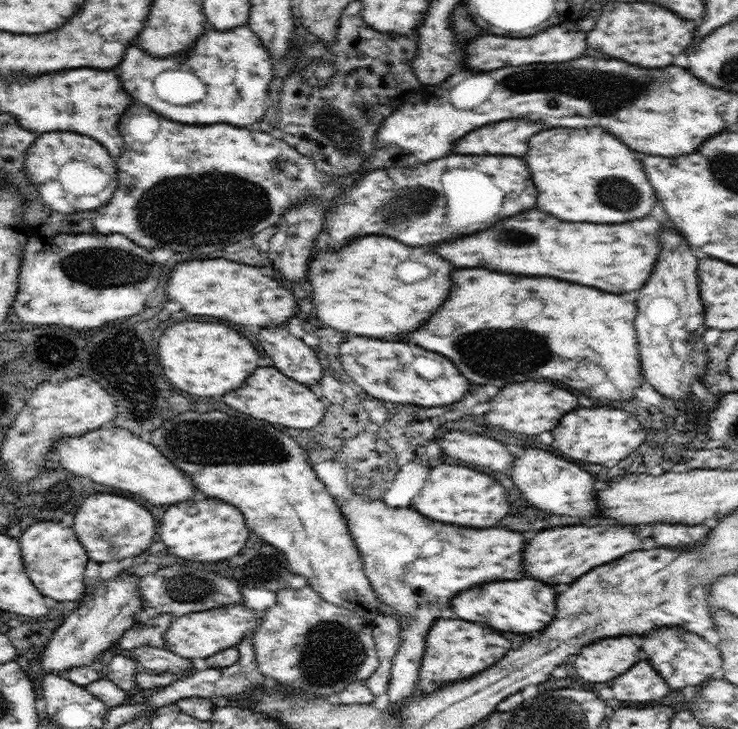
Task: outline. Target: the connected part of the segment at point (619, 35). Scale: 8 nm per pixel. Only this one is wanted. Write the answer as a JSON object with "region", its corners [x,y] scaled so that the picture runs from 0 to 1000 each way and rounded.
{"region":[[[825,3],[816,10],[810,33],[795,44],[795,63],[816,69],[824,77],[843,80],[854,88],[867,88],[873,93],[897,93],[908,91],[913,77],[930,69],[940,55],[943,33],[938,27],[924,27],[913,16],[878,3]]]}

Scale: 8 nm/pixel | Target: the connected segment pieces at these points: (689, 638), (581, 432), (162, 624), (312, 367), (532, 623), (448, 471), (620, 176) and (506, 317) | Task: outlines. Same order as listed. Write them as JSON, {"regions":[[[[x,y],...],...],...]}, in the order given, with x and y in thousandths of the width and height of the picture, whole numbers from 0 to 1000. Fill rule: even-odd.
{"regions":[[[[898,859],[882,866],[881,870],[870,871],[870,875],[873,882],[869,890],[873,901],[900,931],[909,948],[924,947],[931,941],[943,942],[978,920],[978,901],[973,889],[946,870],[920,860]]],[[[783,560],[770,565],[759,582],[748,590],[751,615],[775,631],[791,631],[799,636],[818,636],[824,631],[846,631],[873,606],[875,591],[864,573],[837,560]]],[[[222,841],[198,852],[191,860],[175,861],[161,878],[167,896],[191,886],[224,888],[222,870],[234,849],[233,844]]],[[[388,446],[355,450],[352,458],[350,458],[350,466],[352,466],[355,477],[358,477],[358,486],[363,486],[374,497],[371,505],[377,505],[382,513],[388,513],[388,516],[398,519],[401,524],[415,527],[420,532],[421,527],[432,525],[439,509],[428,490],[428,484],[425,484],[425,479],[416,475],[408,465],[396,460]]],[[[710,793],[710,796],[686,796],[642,804],[631,812],[623,812],[612,823],[612,837],[637,853],[659,853],[669,864],[686,867],[726,867],[740,861],[753,845],[753,809],[737,798]]],[[[593,636],[583,645],[575,669],[566,675],[566,680],[561,680],[558,694],[585,713],[607,719],[615,716],[640,724],[664,724],[688,702],[686,669],[678,667],[667,653],[653,650],[648,645],[637,645],[631,639],[610,636]]],[[[740,176],[718,189],[718,209],[713,211],[713,222],[729,258],[729,285],[753,296],[756,302],[837,307],[873,299],[889,283],[889,265],[878,250],[864,209],[854,206],[835,187],[827,187],[827,181],[818,176]]],[[[618,368],[612,373],[612,398],[602,417],[593,422],[591,433],[585,433],[575,447],[569,447],[564,455],[545,461],[542,466],[561,469],[577,480],[604,488],[638,527],[665,527],[680,532],[696,524],[734,524],[743,519],[789,535],[802,546],[851,551],[854,546],[858,547],[859,532],[869,529],[867,516],[871,516],[859,433],[859,417],[846,414],[843,406],[813,401],[810,395],[772,390],[767,384],[751,381],[678,376],[656,368]],[[713,409],[729,409],[737,417],[737,428],[726,431],[721,439],[705,442],[699,439],[696,425]]]]}

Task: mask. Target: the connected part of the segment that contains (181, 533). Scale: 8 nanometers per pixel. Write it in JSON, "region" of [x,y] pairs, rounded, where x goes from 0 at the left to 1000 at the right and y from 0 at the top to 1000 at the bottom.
{"region":[[[268,680],[263,683],[263,694],[268,702],[255,702],[252,689],[233,691],[222,713],[217,719],[217,735],[220,743],[228,749],[228,754],[244,765],[252,768],[268,768],[268,771],[295,771],[314,765],[317,760],[325,757],[325,752],[333,746],[339,730],[331,719],[331,708],[322,697],[314,691],[298,689],[298,686],[271,686]]]}

